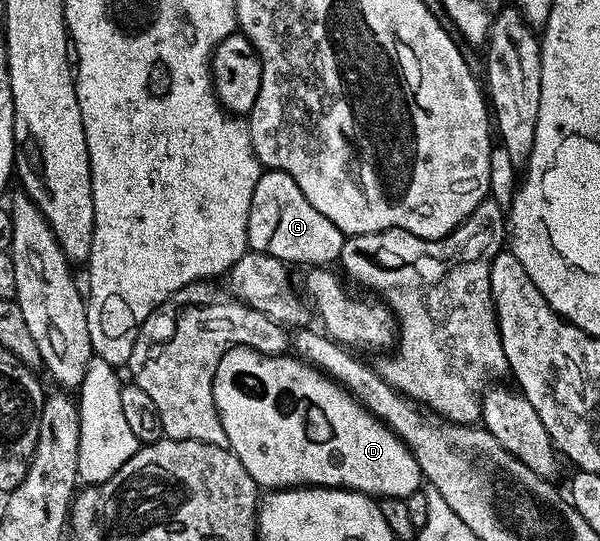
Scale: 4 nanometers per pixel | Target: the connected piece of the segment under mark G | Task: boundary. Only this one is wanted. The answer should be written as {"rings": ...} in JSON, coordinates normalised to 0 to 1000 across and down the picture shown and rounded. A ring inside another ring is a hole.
{"rings":[[[443,314],[427,333],[427,349],[420,353],[420,384],[413,384],[413,436],[410,453],[425,470],[443,470],[450,477],[458,477],[478,488],[498,484],[508,495],[543,495],[562,486],[570,475],[570,460],[577,449],[578,434],[560,421],[520,377],[513,377],[513,368],[507,364],[507,355],[500,355],[500,340],[493,340],[477,322],[465,314]]]}

